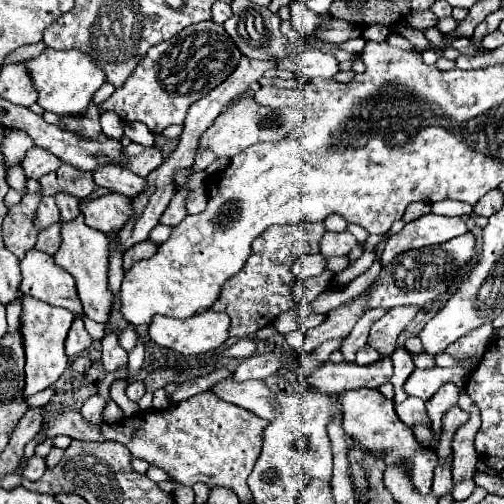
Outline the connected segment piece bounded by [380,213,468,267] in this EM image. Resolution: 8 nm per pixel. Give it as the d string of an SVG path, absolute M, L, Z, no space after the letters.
M434 213L422 215L420 219L406 223L400 233L388 237L380 257L382 267L388 267L390 261L404 251L420 249L426 245L440 245L466 231L468 227L460 217L442 217Z

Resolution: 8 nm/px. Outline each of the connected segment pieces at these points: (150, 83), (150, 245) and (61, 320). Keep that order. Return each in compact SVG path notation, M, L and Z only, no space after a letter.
M204 21L182 29L176 37L152 47L128 81L100 105L102 111L116 111L124 121L142 121L152 133L162 133L168 125L184 123L188 107L210 93L232 69L242 53L222 25Z
M150 239L142 241L142 243L136 243L132 249L128 249L124 253L124 269L128 269L132 263L136 263L140 259L150 259L152 253L156 253L156 249L158 249L158 243L150 241Z
M24 295L22 303L24 303L24 307L22 307L20 321L22 321L22 331L24 331L24 351L26 351L24 397L30 397L30 395L54 385L60 379L60 375L64 373L64 369L68 365L64 341L66 341L66 333L72 325L72 319L76 315L72 315L68 309L52 307L44 301L30 297L30 295Z

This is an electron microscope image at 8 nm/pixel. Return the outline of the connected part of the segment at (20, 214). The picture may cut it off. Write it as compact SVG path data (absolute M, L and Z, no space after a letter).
M28 193L22 197L18 205L14 205L2 225L2 239L4 245L22 259L34 245L36 245L38 231L32 229L32 219L36 213L36 205L40 203L40 193Z

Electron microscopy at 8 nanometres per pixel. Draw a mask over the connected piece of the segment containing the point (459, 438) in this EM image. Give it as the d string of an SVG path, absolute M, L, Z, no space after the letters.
M464 389L460 391L460 401L458 407L466 413L470 413L470 419L466 423L462 423L452 439L452 451L454 451L454 461L452 461L452 483L460 483L464 479L474 479L474 473L478 471L478 457L474 451L474 437L480 429L480 411L476 409L476 405L470 401L470 397L464 393Z

